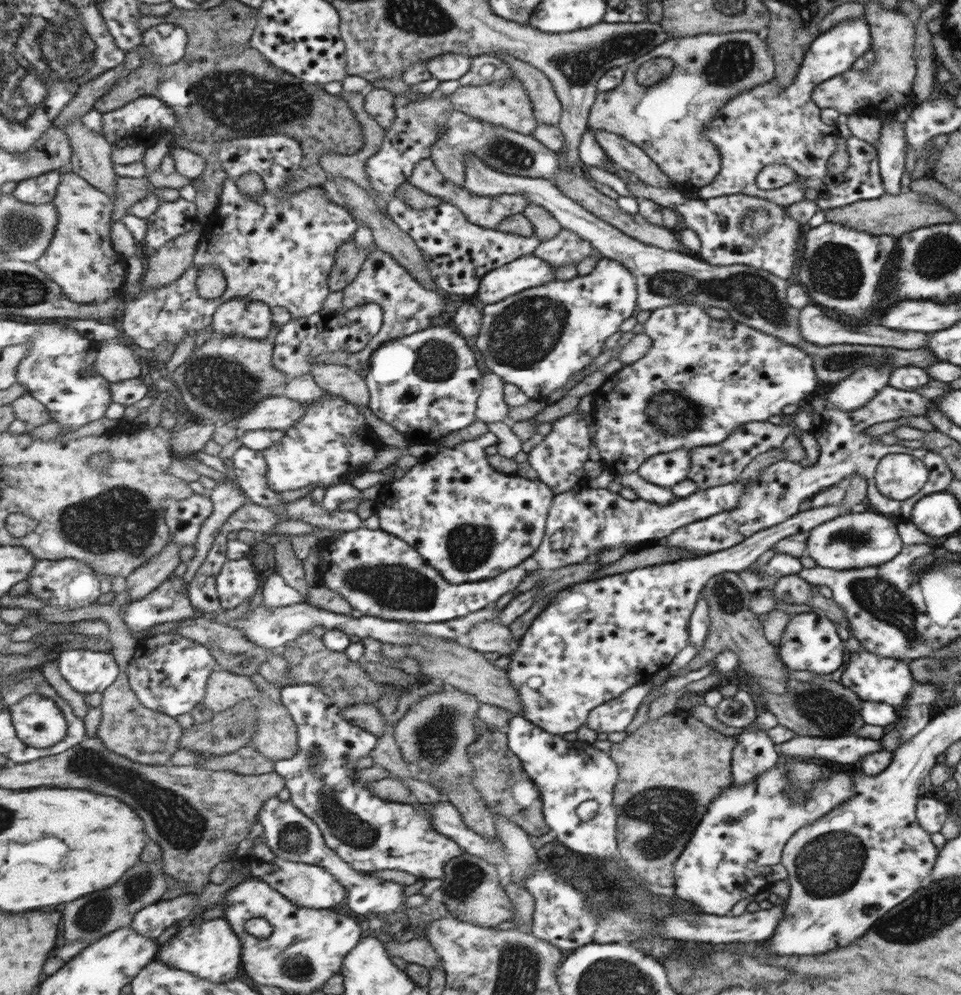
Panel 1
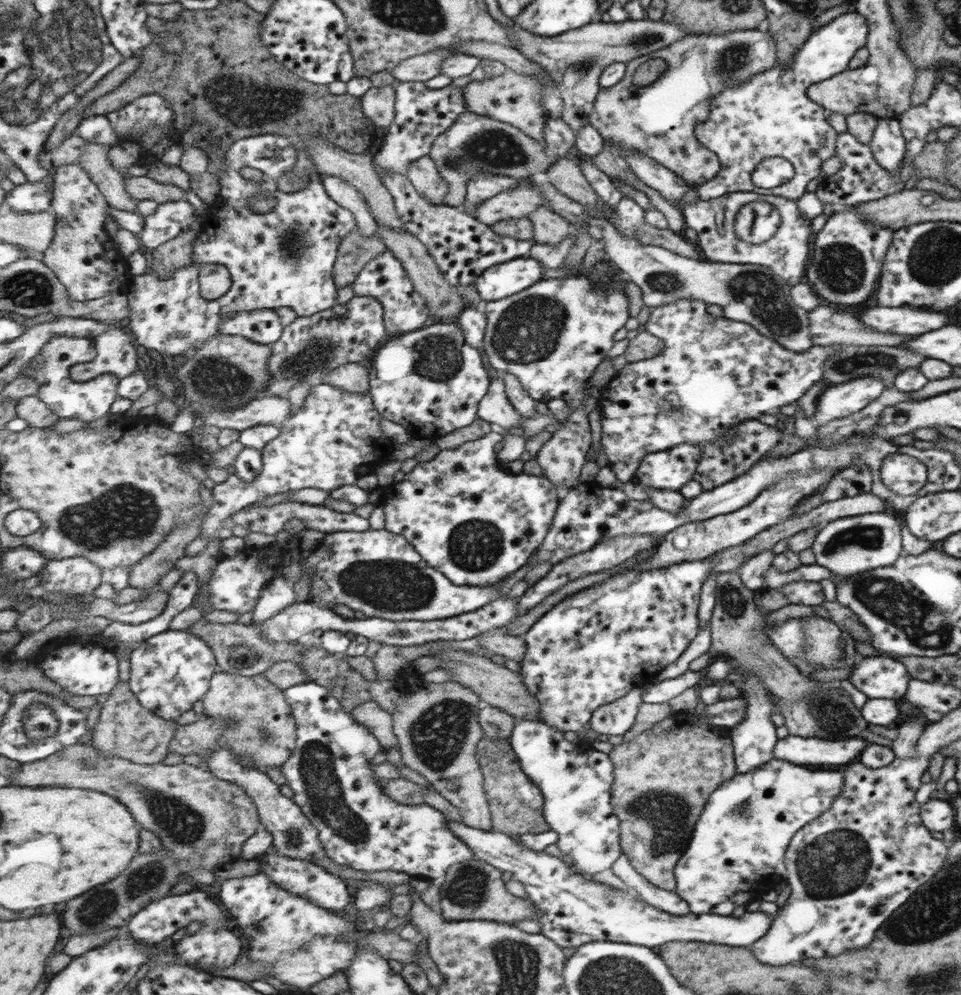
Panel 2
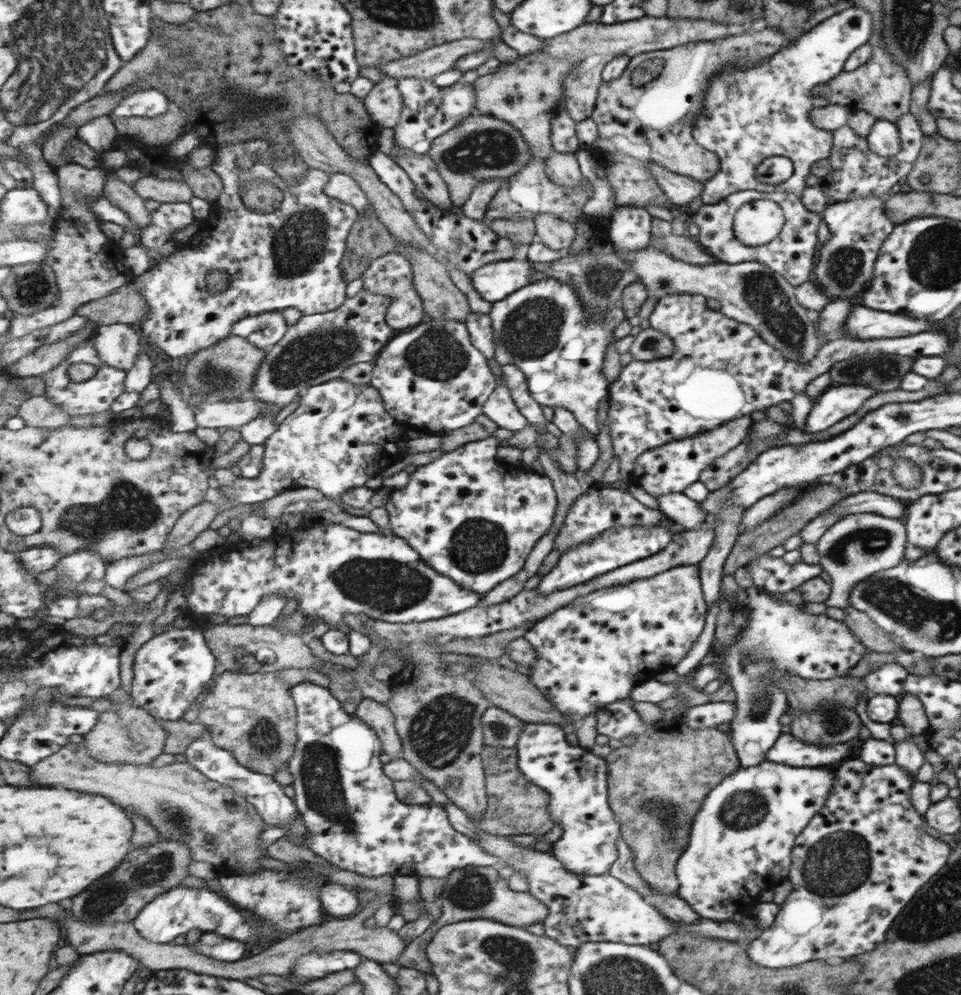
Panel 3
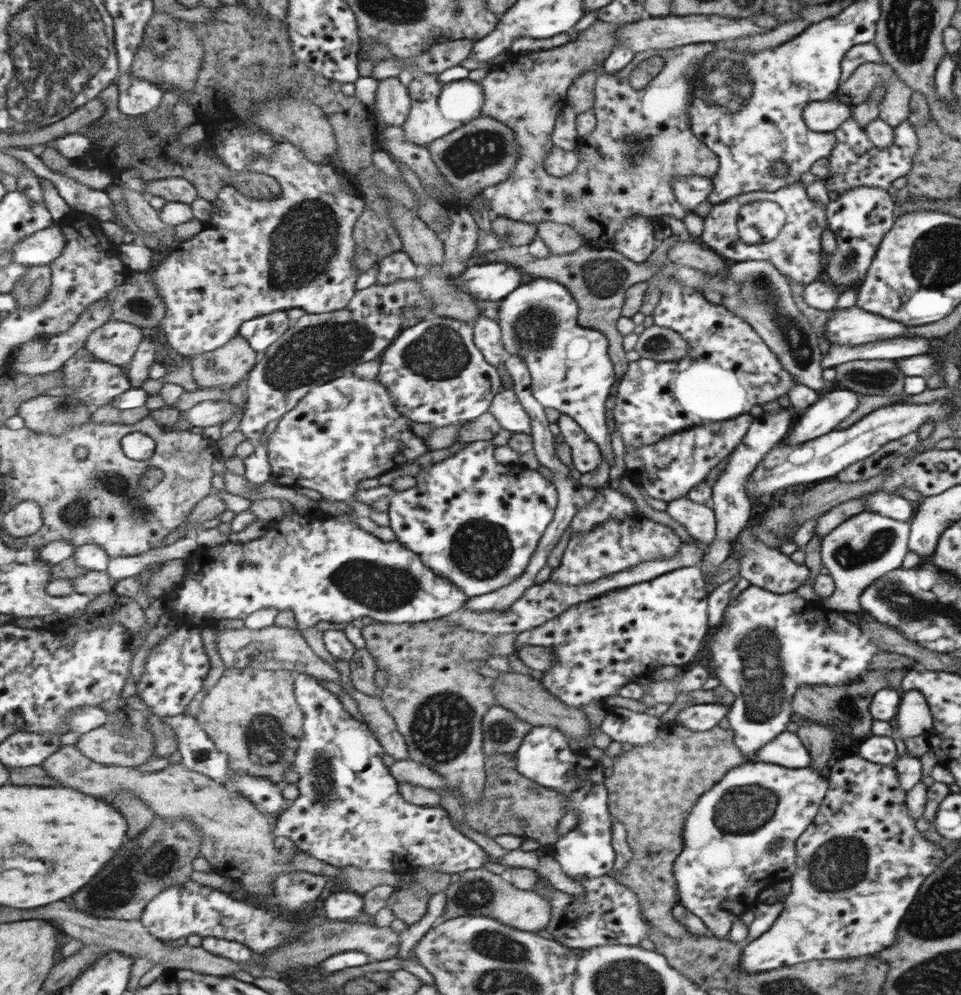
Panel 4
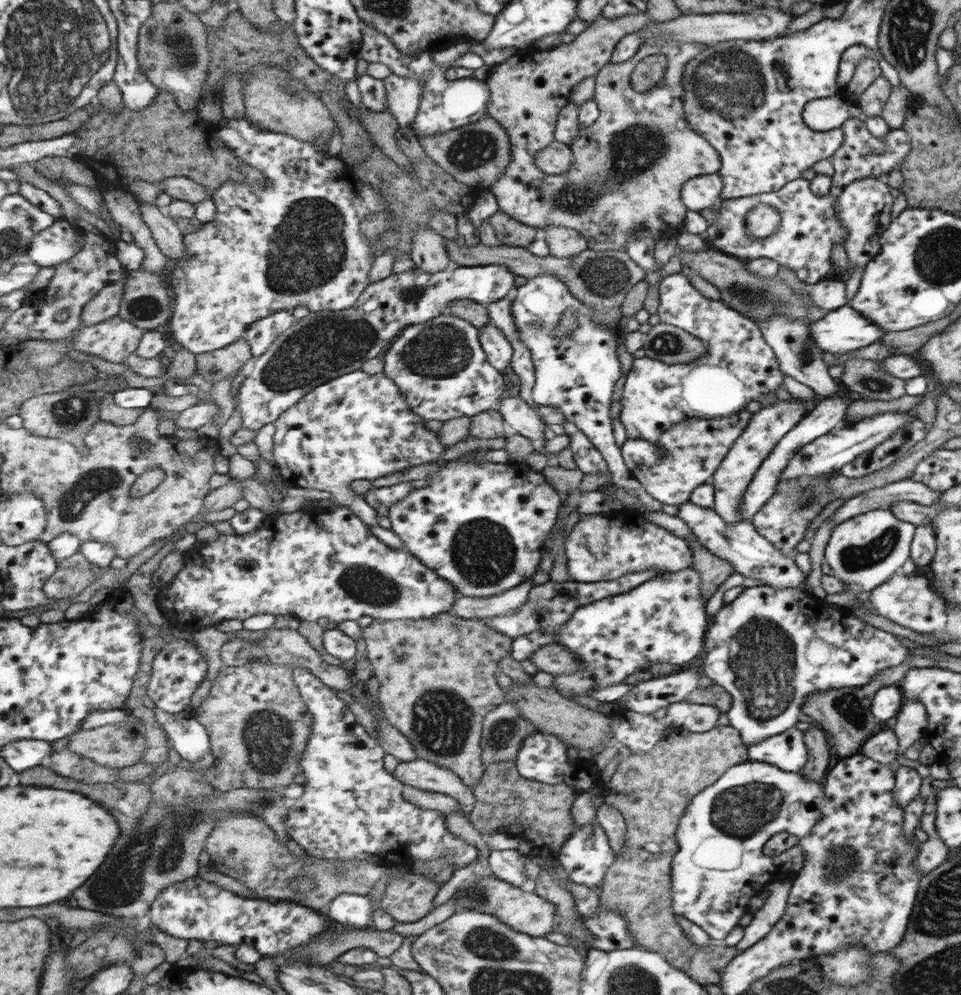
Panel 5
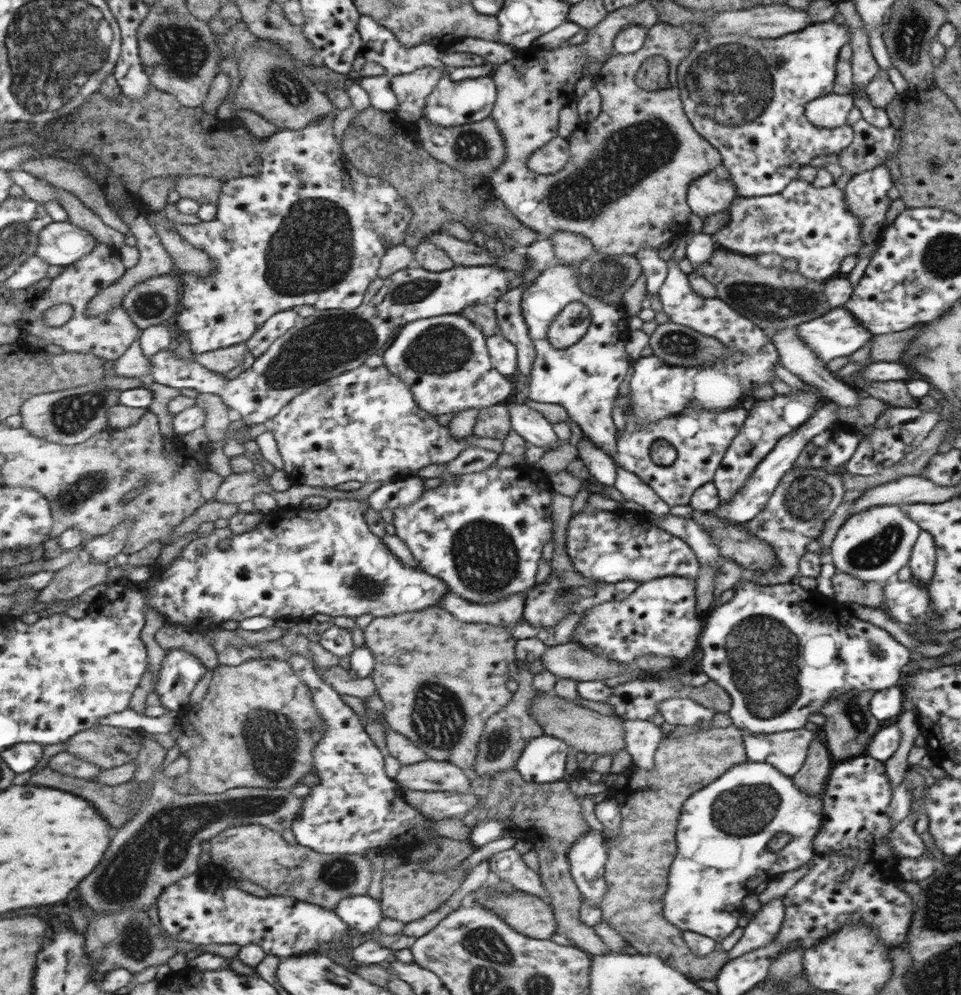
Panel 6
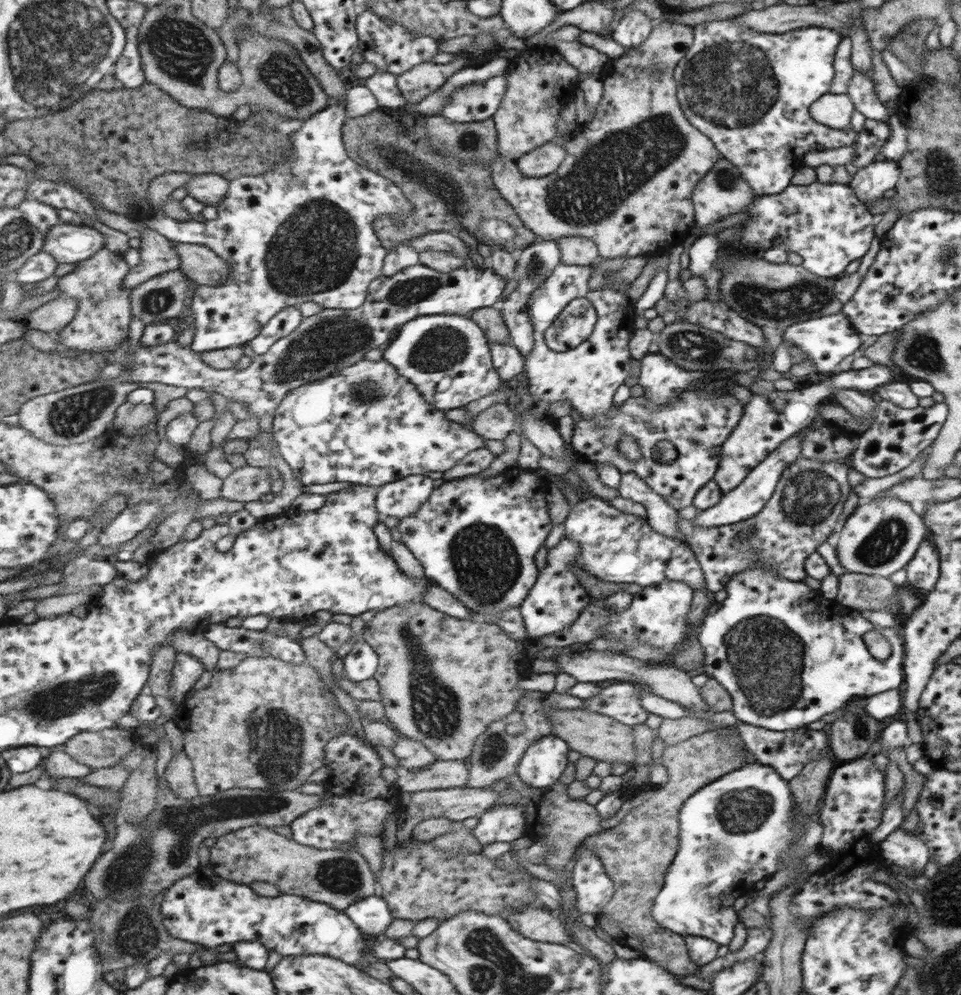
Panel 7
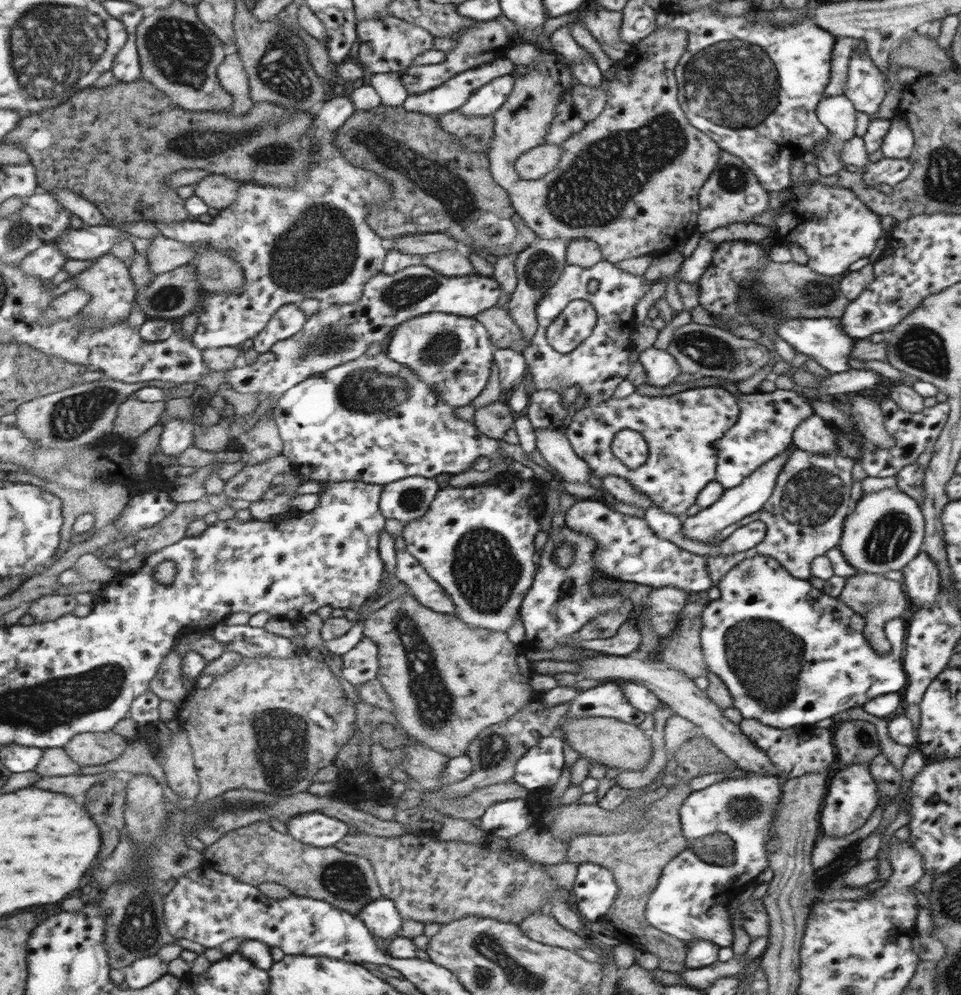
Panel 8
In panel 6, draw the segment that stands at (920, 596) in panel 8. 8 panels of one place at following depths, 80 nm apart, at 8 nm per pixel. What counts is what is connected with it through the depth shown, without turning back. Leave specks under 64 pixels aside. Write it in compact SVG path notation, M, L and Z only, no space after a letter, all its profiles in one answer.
M922 530L912 548L911 558L908 560L908 566L911 571L911 580L928 584L934 574L936 560L936 545L933 536Z

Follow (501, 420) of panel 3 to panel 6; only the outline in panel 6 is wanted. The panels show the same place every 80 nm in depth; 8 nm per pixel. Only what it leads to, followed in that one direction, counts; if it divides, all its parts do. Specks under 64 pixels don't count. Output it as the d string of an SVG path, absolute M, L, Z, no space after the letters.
M505 403L505 405L509 417L509 424L513 432L515 432L518 436L521 436L521 439L528 445L542 447L548 446L549 450L551 450L551 445L557 441L557 437L553 433L551 424L542 415L534 409L527 407L525 403Z

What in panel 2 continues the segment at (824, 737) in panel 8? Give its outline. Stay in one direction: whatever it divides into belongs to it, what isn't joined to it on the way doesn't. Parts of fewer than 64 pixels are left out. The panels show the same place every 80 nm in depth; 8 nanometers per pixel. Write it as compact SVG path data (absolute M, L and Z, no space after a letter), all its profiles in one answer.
M787 735L777 739L775 758L801 765L846 765L852 763L869 741L860 737L847 737L845 740L825 740Z

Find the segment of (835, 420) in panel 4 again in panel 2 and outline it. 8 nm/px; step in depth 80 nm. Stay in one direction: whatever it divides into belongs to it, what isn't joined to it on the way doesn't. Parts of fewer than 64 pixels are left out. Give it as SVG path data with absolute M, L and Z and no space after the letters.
M869 375L827 386L816 398L812 422L819 428L831 419L857 412L879 396L883 389L883 381Z

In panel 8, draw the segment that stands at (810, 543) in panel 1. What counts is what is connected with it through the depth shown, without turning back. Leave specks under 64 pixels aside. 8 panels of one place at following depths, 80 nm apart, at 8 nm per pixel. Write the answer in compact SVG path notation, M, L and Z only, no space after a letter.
M895 485L863 494L844 522L840 553L859 573L883 574L907 566L923 548L923 518L911 498Z

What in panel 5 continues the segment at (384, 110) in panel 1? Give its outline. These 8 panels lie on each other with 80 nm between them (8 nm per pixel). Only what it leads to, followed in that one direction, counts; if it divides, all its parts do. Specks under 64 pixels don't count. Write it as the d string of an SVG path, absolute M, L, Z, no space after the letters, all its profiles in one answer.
M391 74L382 81L385 89L385 110L399 126L410 124L419 110L422 78L411 80Z

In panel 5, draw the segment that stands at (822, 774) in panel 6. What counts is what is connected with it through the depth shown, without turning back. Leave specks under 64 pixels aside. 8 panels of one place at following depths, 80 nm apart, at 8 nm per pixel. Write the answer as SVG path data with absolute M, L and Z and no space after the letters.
M814 725L803 731L804 743L807 745L807 764L799 772L805 780L822 784L829 768L829 739L818 726Z

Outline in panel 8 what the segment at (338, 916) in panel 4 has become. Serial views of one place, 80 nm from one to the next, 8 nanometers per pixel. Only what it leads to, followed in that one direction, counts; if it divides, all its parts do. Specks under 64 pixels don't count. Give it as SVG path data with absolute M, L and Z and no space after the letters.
M384 896L372 900L357 917L372 931L373 936L378 936L384 942L388 942L395 937L395 933L401 926L401 921L405 921L395 911L393 902L387 900Z

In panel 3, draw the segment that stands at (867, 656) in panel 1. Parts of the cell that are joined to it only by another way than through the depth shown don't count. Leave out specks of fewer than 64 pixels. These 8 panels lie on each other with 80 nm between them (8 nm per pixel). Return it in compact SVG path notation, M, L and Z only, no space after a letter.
M881 664L877 670L869 670L861 678L867 691L872 695L889 695L895 697L904 690L908 672L897 664Z

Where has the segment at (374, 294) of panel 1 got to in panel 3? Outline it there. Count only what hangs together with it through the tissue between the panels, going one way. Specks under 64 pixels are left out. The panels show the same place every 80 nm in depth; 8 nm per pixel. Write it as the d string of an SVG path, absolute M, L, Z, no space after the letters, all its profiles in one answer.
M394 250L371 260L367 268L361 273L362 290L377 295L385 295L393 302L387 308L388 327L396 332L406 330L421 323L424 309L419 294L416 293L412 282L412 269L405 256Z

